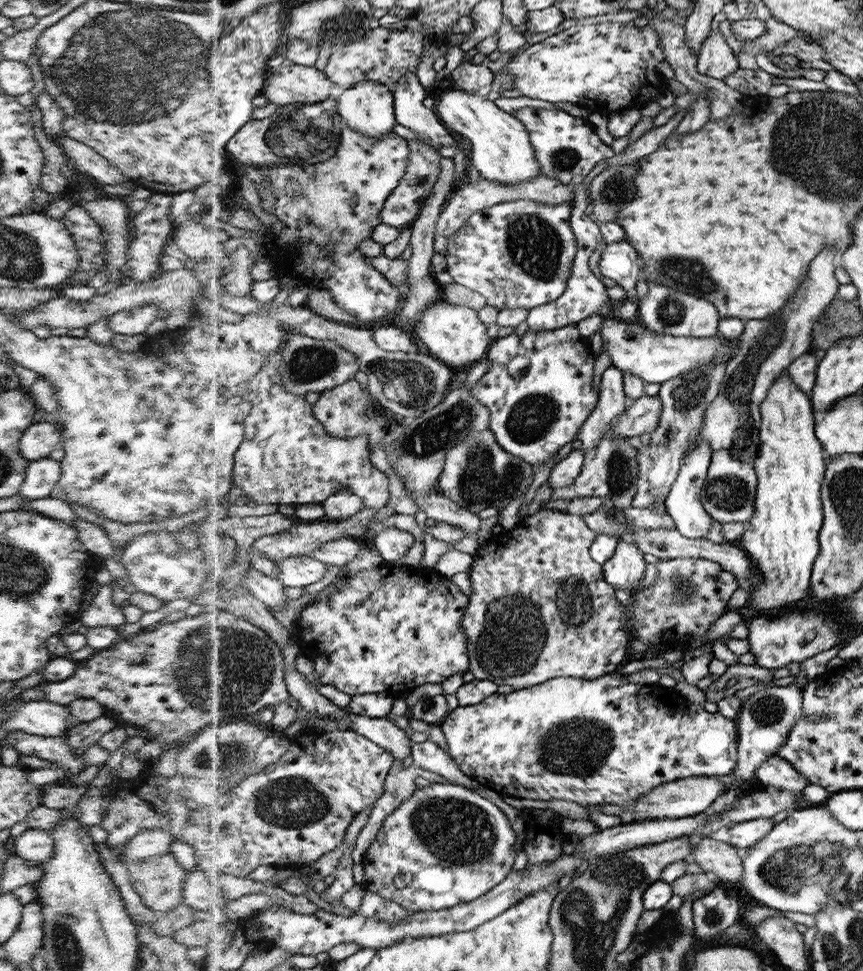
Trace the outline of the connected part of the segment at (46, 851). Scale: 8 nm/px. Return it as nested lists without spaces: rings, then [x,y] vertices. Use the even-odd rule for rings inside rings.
[[[27,829],[11,842],[11,850],[24,858],[27,865],[42,865],[55,854],[55,842],[50,831],[42,829]]]

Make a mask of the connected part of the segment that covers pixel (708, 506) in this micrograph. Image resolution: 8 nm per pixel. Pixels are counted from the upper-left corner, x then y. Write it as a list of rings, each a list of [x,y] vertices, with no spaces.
[[[722,448],[712,453],[700,501],[714,521],[748,522],[754,513],[756,488],[757,474],[753,463],[736,460],[729,450]]]

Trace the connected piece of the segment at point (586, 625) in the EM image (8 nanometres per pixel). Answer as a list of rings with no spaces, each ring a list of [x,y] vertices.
[[[541,508],[534,514],[528,514],[520,521],[519,525],[501,536],[492,536],[485,545],[480,546],[474,555],[474,563],[468,571],[472,583],[472,593],[469,596],[469,606],[465,609],[460,622],[460,630],[464,632],[467,640],[468,668],[476,679],[486,679],[490,682],[508,684],[515,690],[529,688],[550,681],[556,677],[570,676],[572,678],[585,678],[594,680],[606,674],[614,674],[622,670],[622,662],[626,658],[626,649],[629,642],[634,640],[632,635],[632,620],[627,606],[622,605],[614,596],[615,588],[605,581],[605,568],[596,562],[592,556],[592,544],[598,538],[598,533],[592,531],[584,518],[576,514],[569,514],[558,509]]]

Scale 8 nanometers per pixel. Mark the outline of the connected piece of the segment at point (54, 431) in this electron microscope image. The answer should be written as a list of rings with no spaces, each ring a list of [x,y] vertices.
[[[34,422],[19,440],[21,455],[26,460],[38,460],[50,456],[50,452],[60,446],[62,439],[58,426],[50,422]]]

